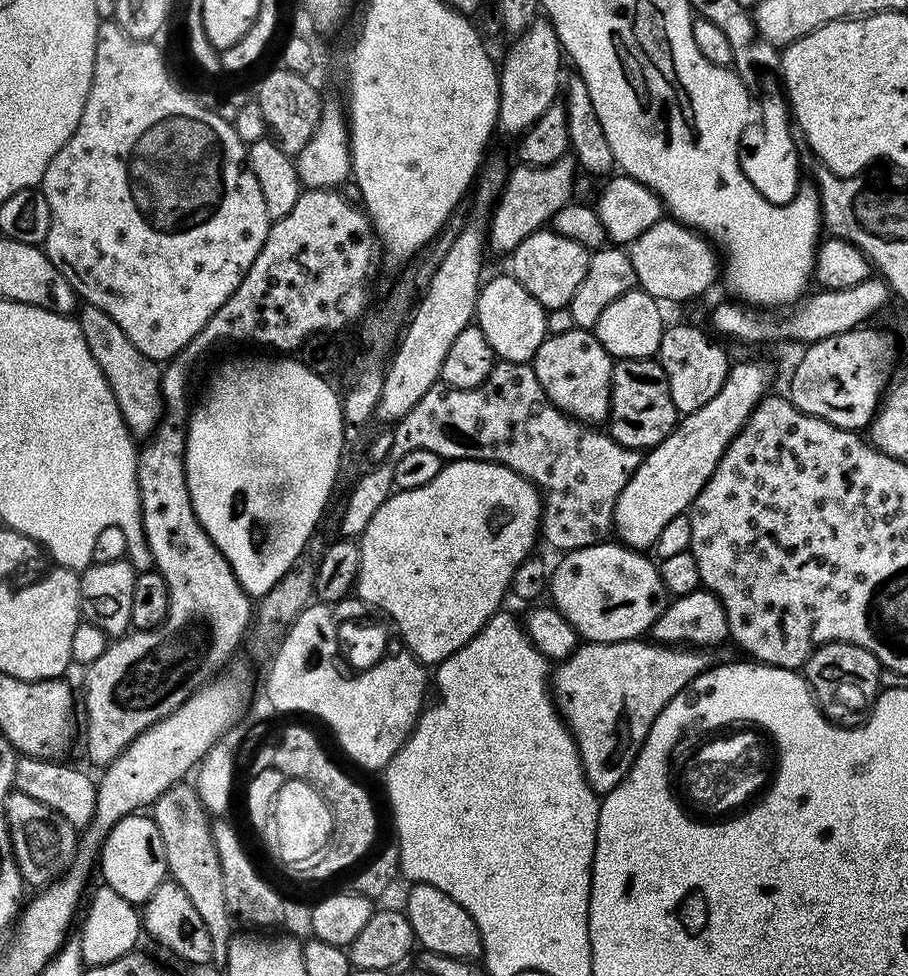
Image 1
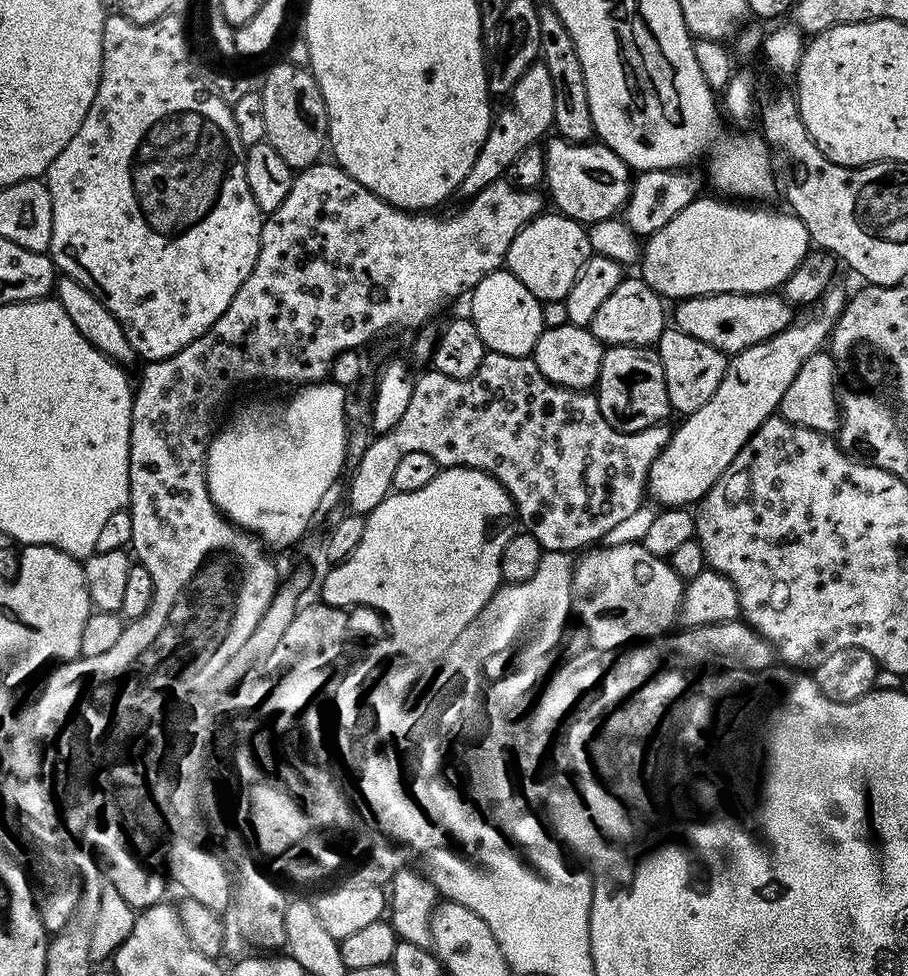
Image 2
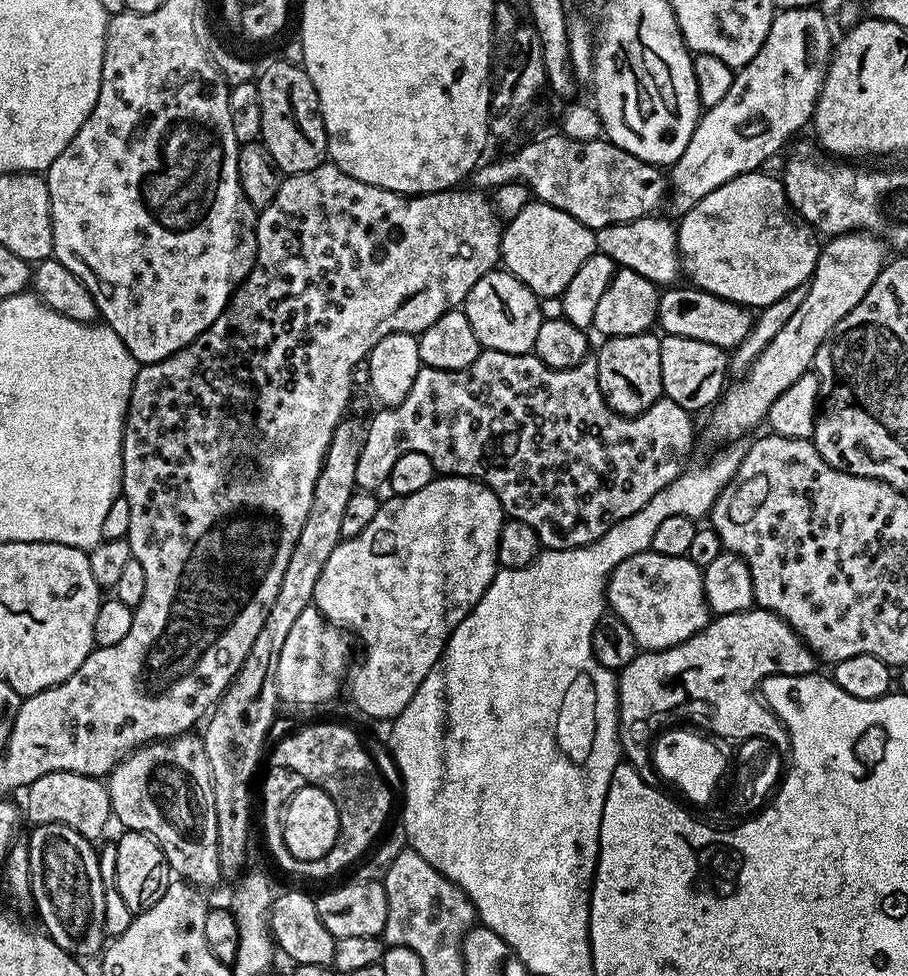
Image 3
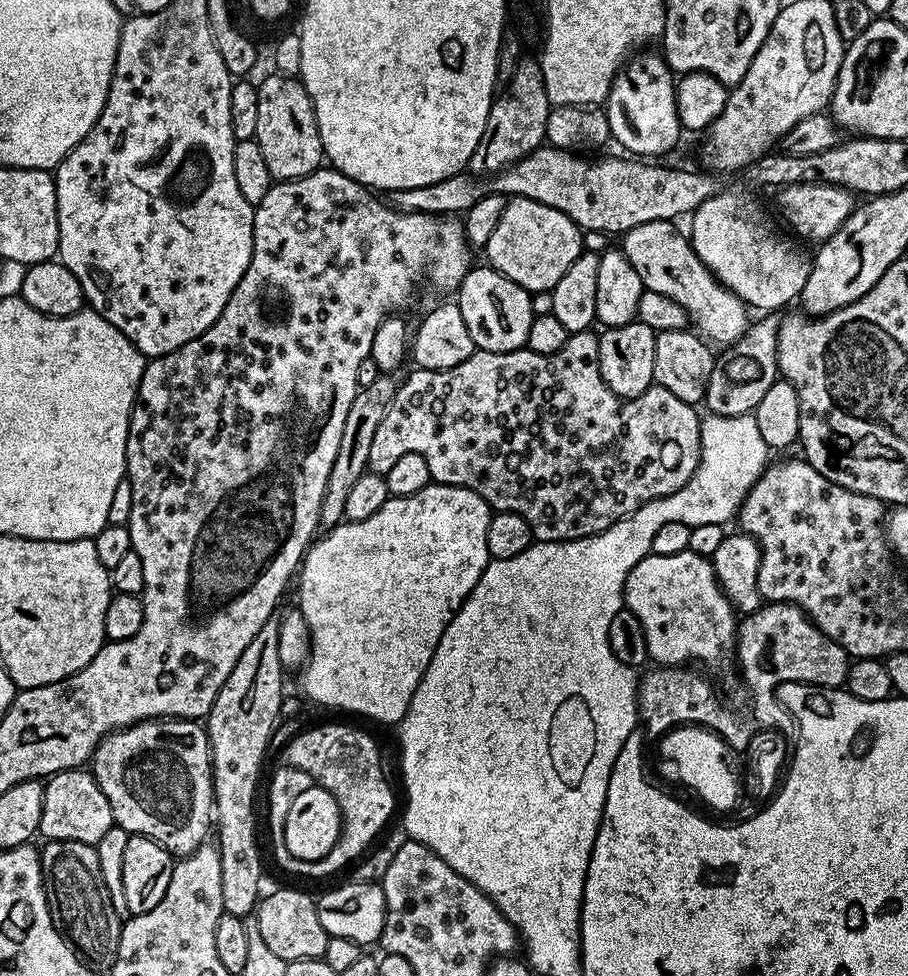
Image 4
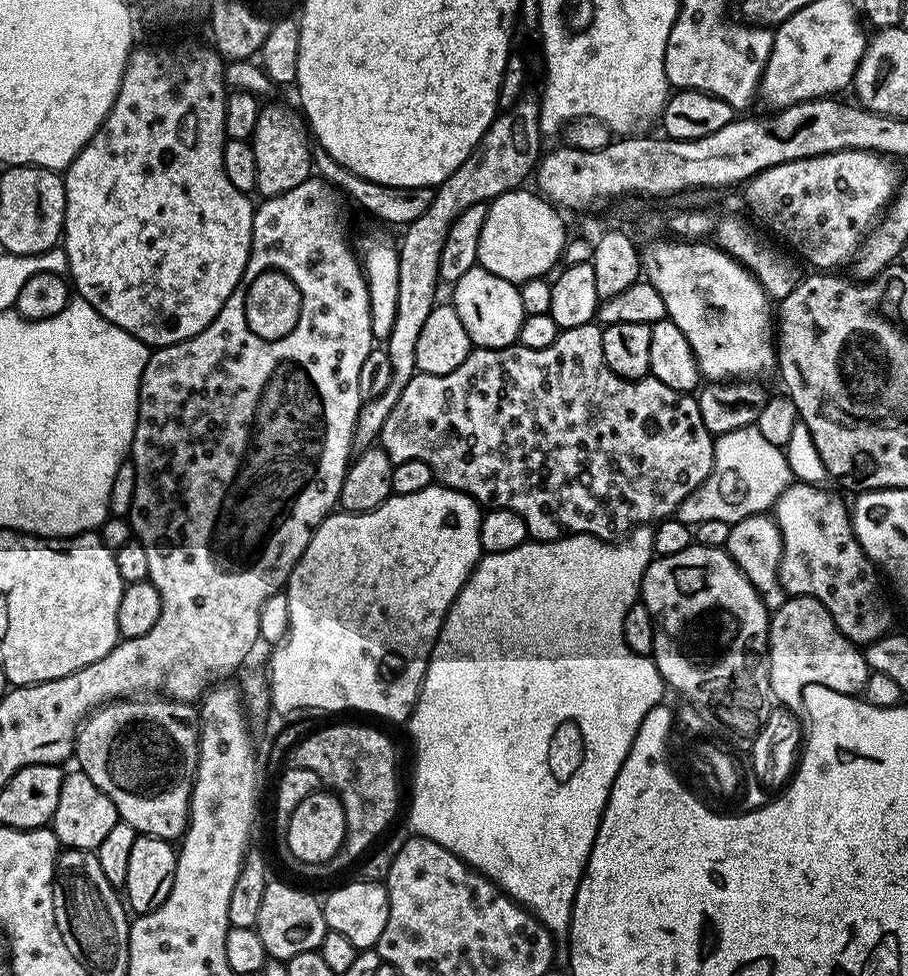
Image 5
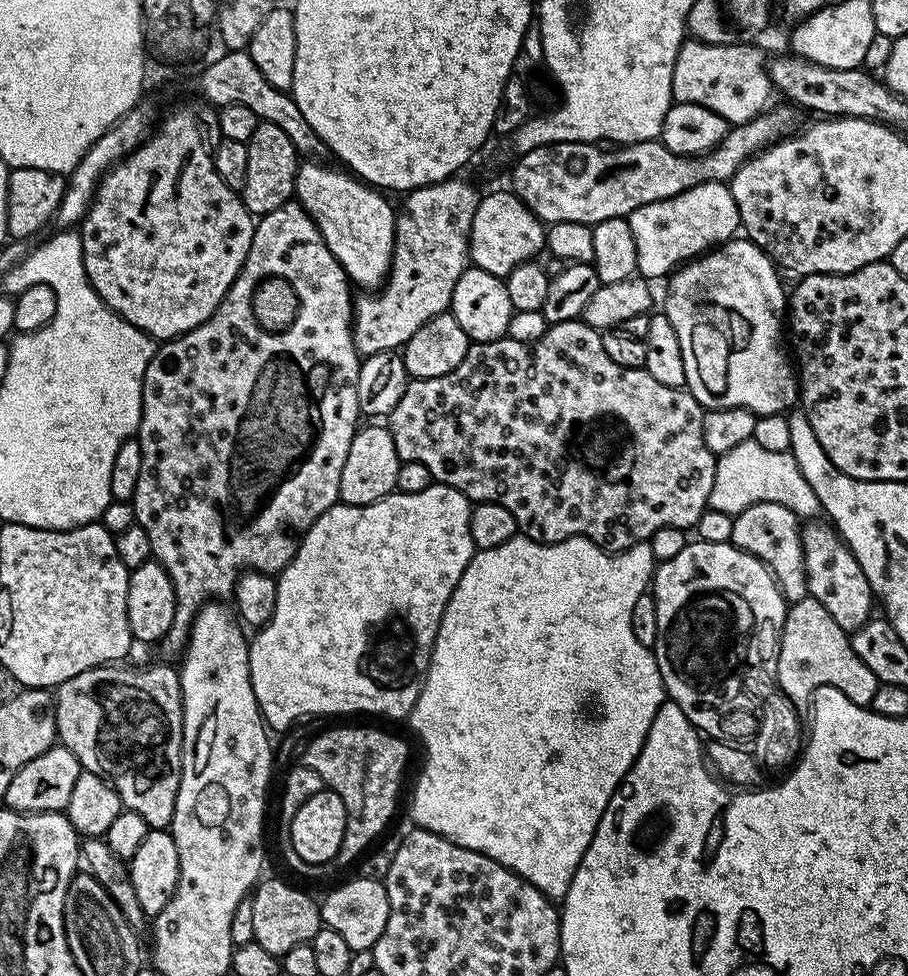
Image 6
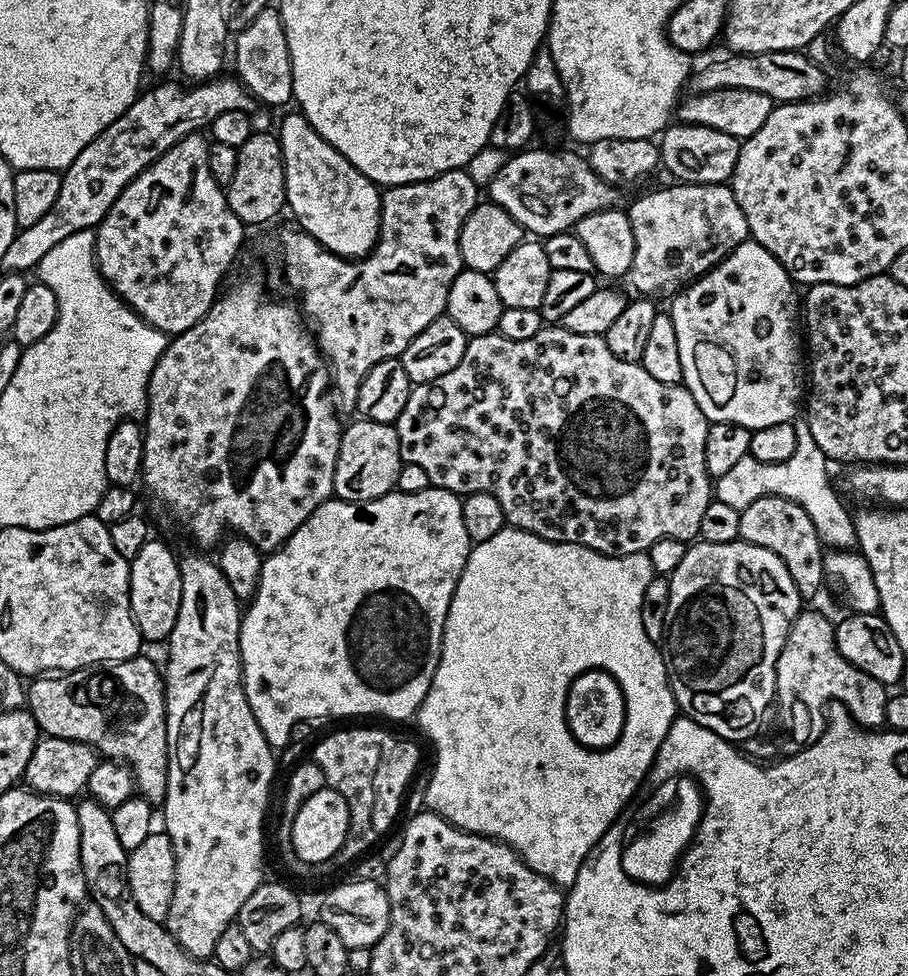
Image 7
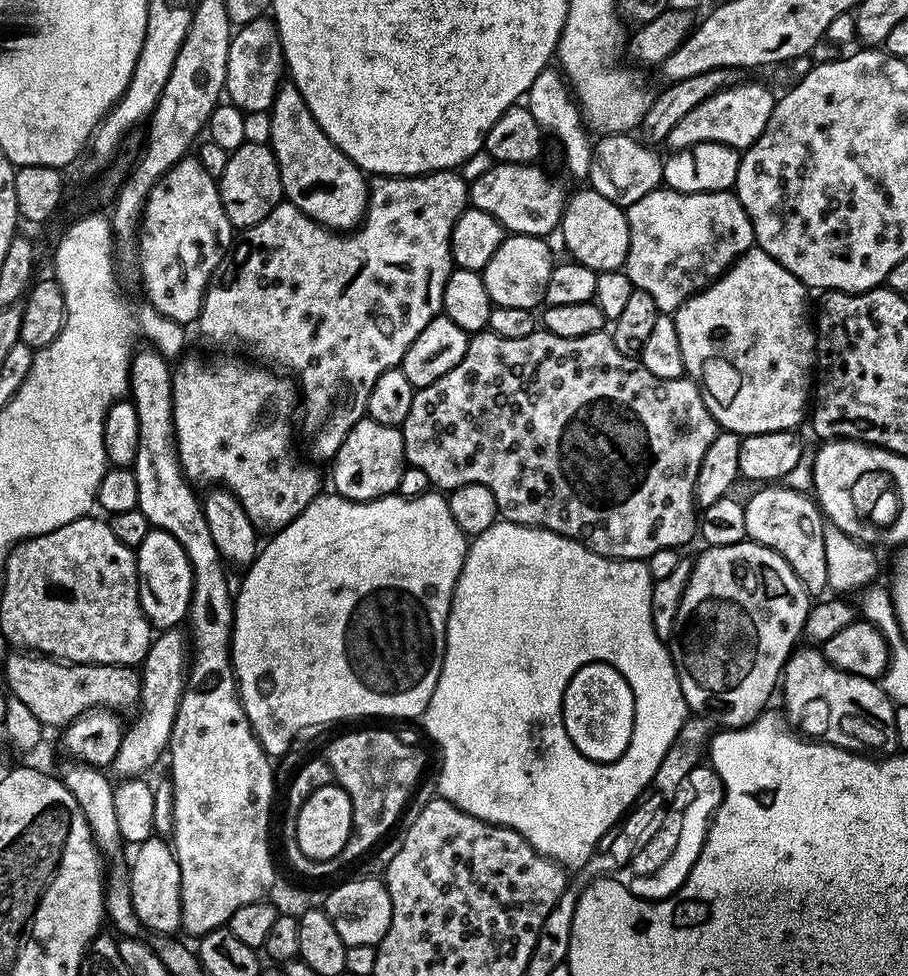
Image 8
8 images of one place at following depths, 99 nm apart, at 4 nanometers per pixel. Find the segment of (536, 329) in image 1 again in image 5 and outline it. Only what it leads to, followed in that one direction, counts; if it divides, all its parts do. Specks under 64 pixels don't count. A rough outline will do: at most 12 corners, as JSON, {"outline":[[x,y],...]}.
{"outline":[[482,267],[450,303],[477,348],[510,348],[526,315],[517,285]]}

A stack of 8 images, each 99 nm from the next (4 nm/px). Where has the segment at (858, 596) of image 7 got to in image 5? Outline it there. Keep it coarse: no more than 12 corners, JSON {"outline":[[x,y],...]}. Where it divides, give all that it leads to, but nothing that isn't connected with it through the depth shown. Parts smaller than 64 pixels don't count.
{"outline":[[754,426],[715,437],[706,482],[674,516],[733,525],[793,480]]}

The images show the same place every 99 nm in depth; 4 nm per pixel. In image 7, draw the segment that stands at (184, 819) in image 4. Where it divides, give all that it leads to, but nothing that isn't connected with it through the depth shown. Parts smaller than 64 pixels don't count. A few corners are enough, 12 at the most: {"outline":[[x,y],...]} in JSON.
{"outline":[[141,654],[33,679],[44,736],[127,764],[164,803],[168,710]]}

